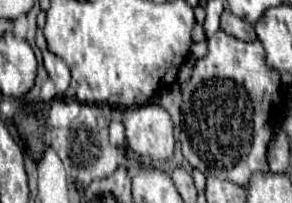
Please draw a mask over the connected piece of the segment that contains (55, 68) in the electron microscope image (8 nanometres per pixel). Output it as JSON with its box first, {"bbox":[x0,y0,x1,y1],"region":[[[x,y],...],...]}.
{"bbox":[43,51,69,93],"region":[[[43,51],[43,63],[45,63],[45,69],[47,69],[49,77],[53,79],[55,87],[57,87],[57,93],[65,93],[67,87],[69,87],[67,65],[59,57],[55,57],[51,51]]]}

